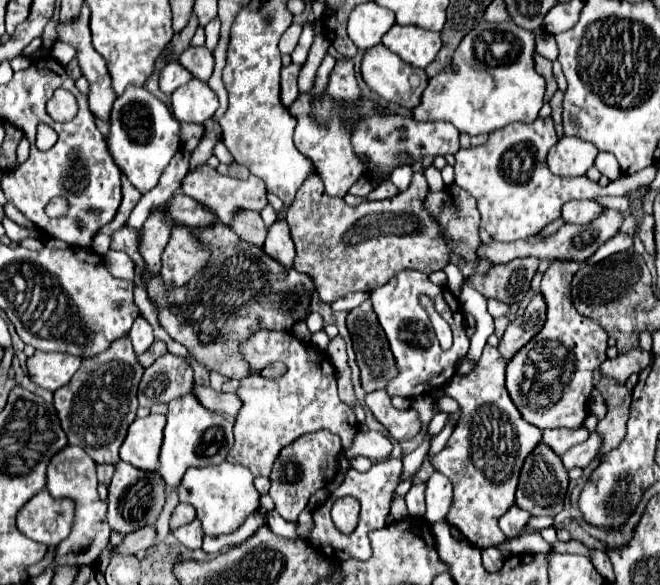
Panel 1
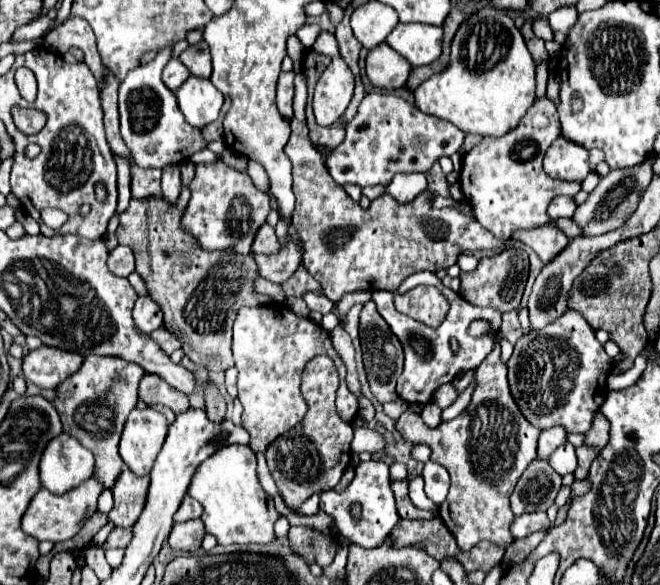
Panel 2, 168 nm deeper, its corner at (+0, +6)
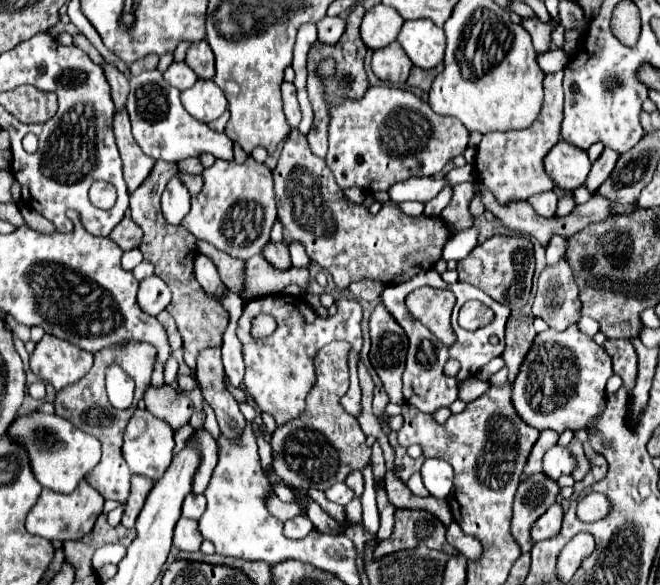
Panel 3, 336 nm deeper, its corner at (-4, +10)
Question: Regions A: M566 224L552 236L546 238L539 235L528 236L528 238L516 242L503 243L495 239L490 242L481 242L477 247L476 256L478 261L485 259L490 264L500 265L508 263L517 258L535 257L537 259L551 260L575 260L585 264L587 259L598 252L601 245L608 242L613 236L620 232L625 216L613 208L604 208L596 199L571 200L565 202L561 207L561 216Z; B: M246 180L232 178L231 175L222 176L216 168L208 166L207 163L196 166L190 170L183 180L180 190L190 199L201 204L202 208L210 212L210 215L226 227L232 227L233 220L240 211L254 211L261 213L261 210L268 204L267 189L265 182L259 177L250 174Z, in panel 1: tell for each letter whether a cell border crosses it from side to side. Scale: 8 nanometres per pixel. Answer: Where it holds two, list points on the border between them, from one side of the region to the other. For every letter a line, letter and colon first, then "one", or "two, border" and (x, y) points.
A: two, border (604, 210), (586, 224), (565, 224)
B: one

